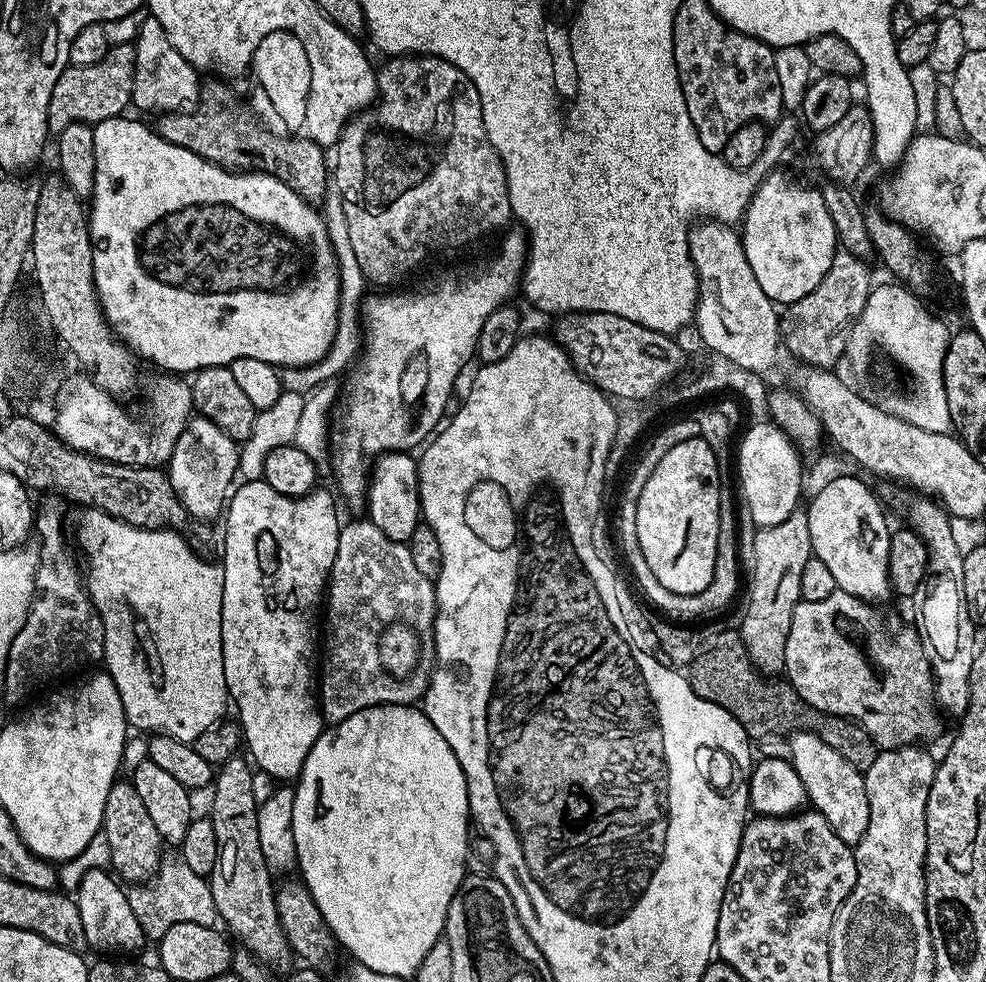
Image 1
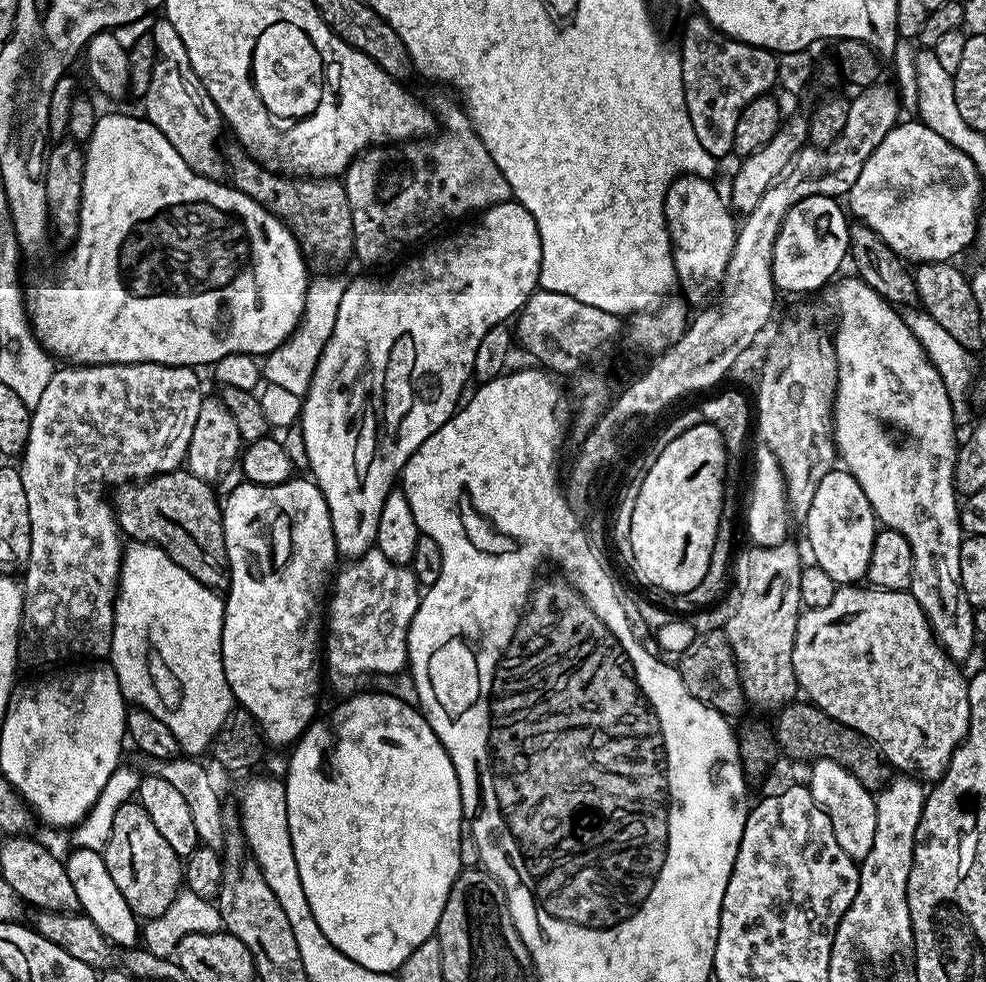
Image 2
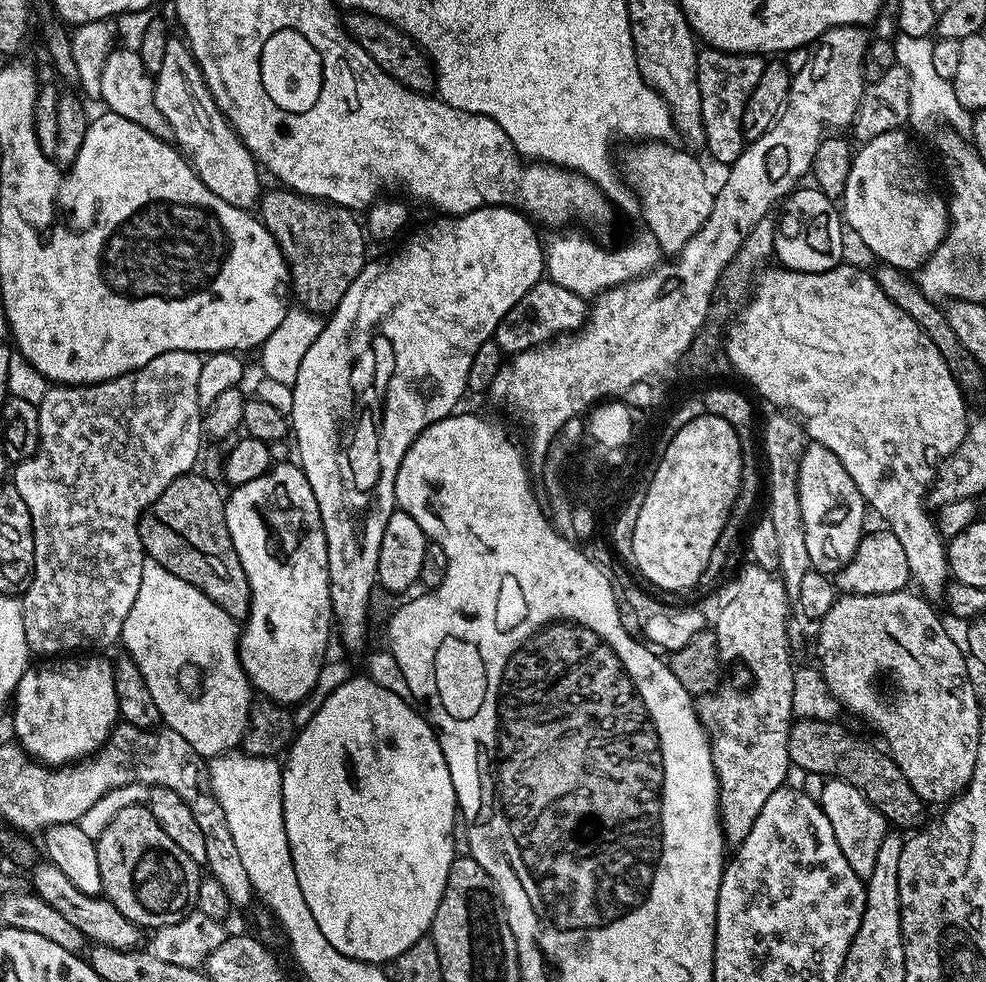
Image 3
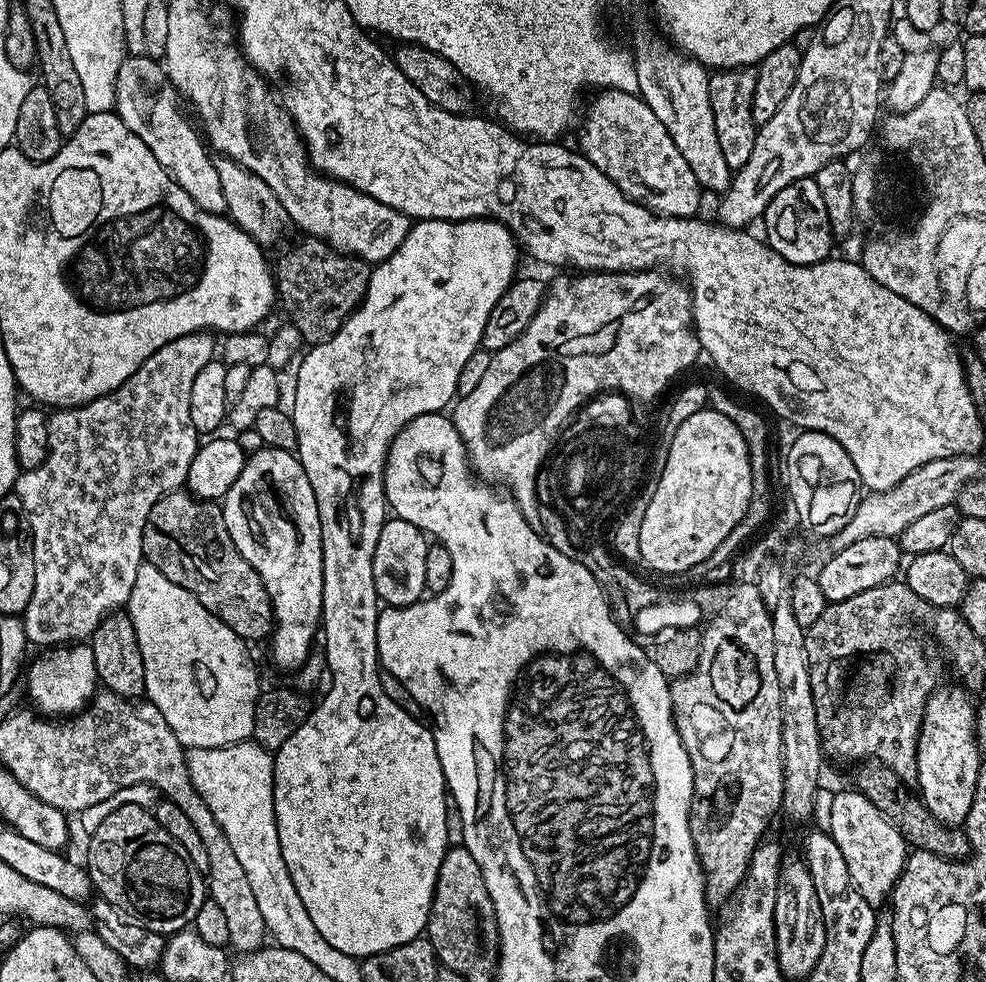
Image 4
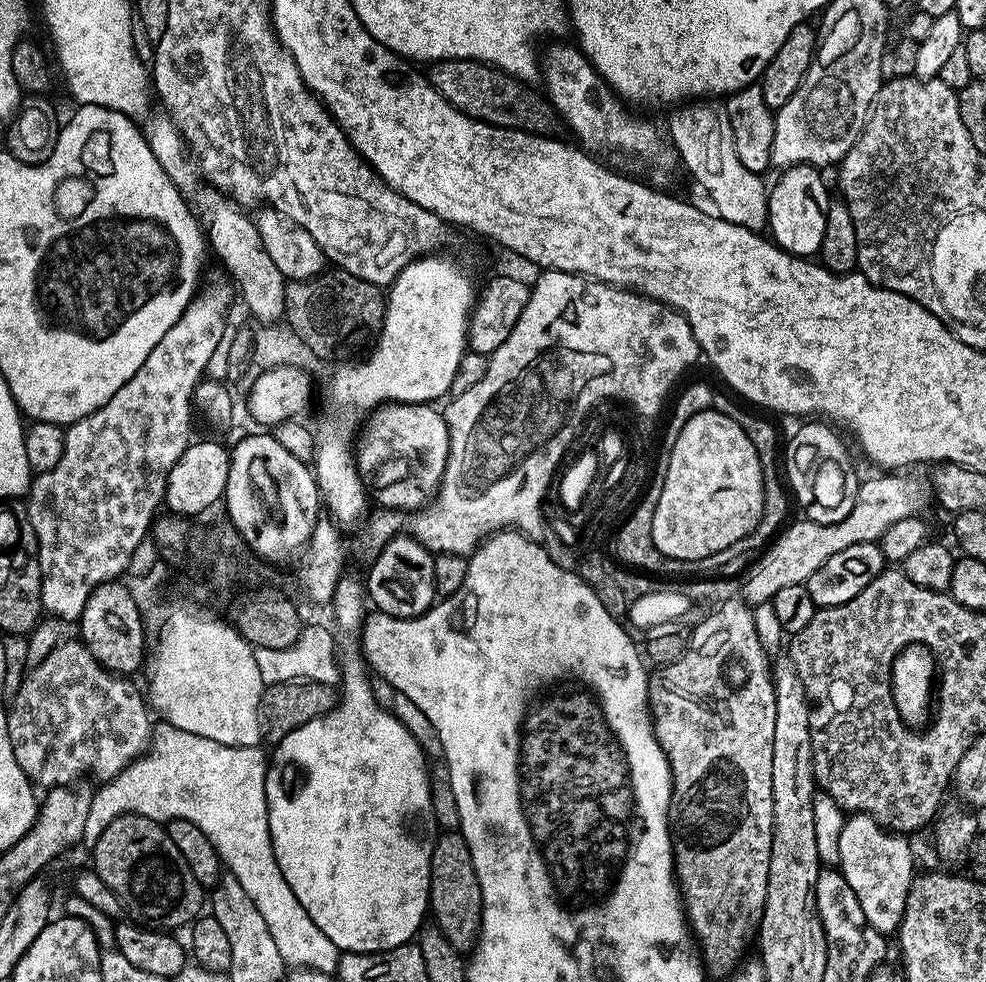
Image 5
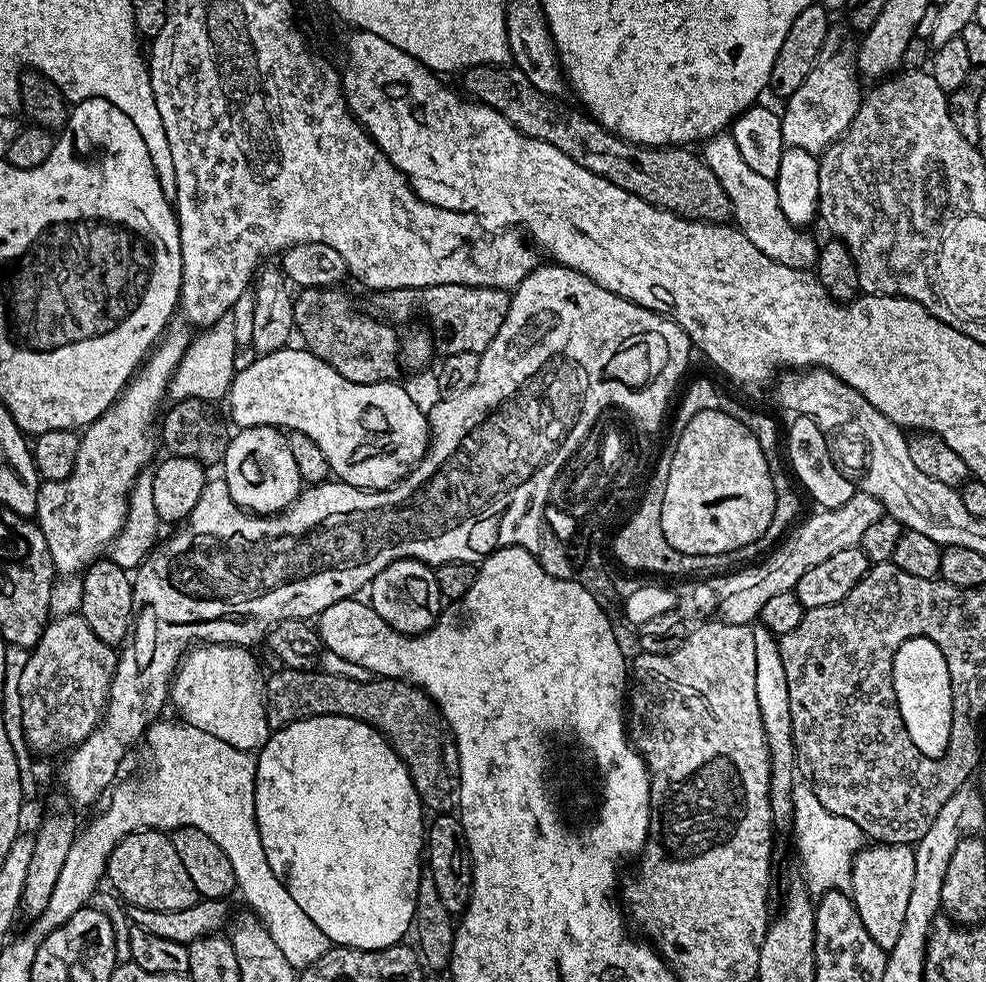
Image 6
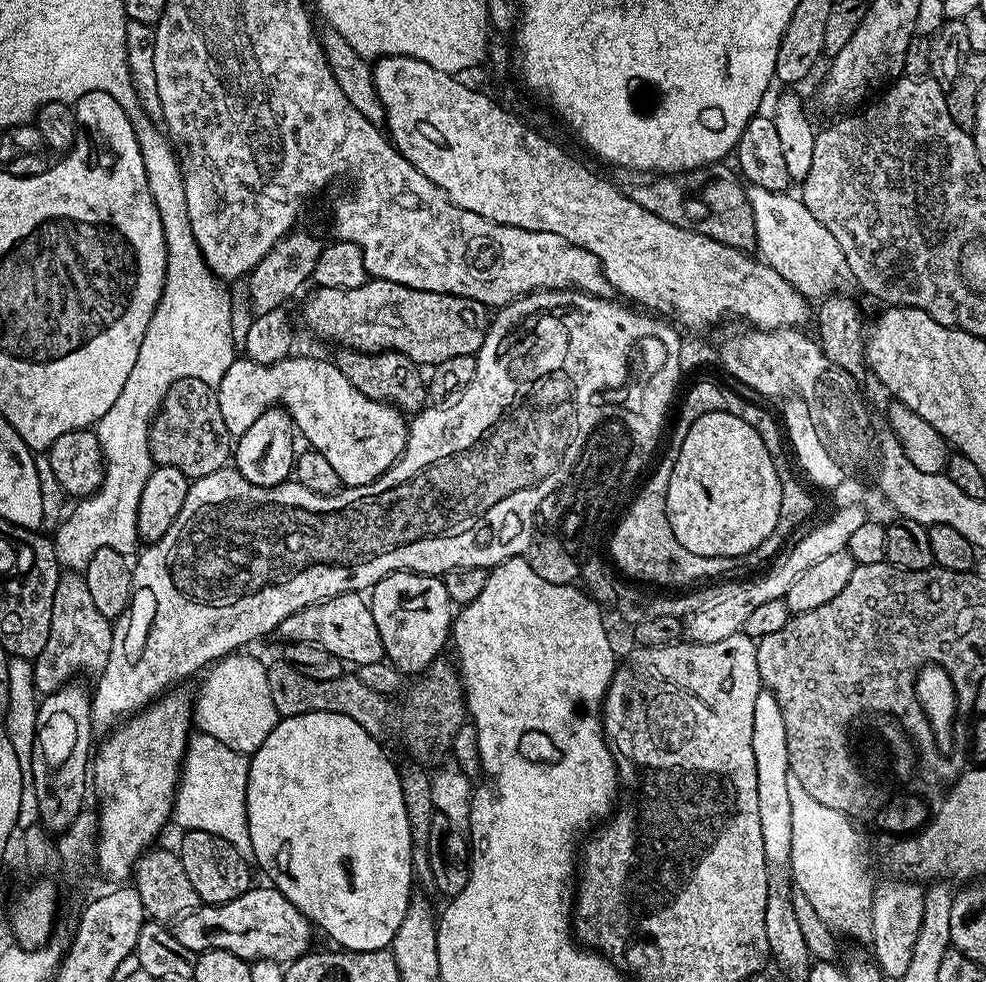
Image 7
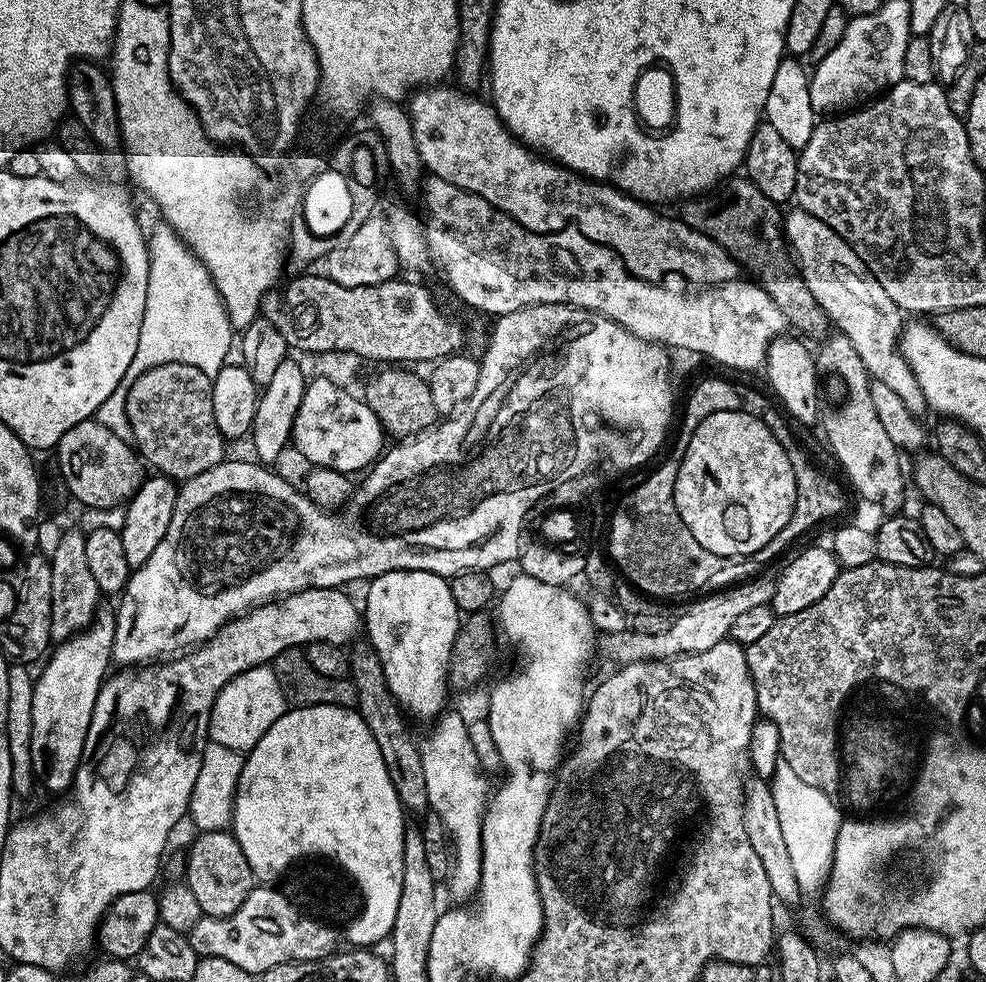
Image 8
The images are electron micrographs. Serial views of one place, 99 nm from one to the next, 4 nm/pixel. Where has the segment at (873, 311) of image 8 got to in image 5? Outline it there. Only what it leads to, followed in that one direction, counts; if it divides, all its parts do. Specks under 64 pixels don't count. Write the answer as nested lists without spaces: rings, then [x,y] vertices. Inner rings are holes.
[[[700,98],[695,102],[684,102],[679,106],[673,107],[671,109],[672,117],[668,120],[668,132],[666,128],[666,136],[670,141],[673,148],[676,149],[676,154],[679,160],[679,163],[682,165],[683,171],[684,168],[689,172],[690,175],[693,176],[694,179],[700,183],[700,188],[702,191],[708,195],[708,200],[713,204],[711,207],[714,209],[715,215],[721,216],[726,222],[734,222],[734,226],[746,226],[752,232],[763,233],[765,231],[767,222],[768,222],[768,194],[769,189],[764,188],[764,184],[759,175],[755,172],[751,172],[750,170],[746,170],[746,166],[742,166],[742,162],[738,162],[738,150],[734,150],[734,134],[732,133],[732,127],[730,126],[730,118],[728,117],[727,107],[723,103],[720,102],[709,102],[707,99]]]

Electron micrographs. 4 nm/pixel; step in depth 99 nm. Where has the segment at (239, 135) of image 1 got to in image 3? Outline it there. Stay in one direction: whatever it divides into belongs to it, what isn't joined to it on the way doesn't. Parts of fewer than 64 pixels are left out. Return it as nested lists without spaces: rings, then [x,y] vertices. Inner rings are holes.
[[[275,186],[263,193],[258,201],[258,218],[264,223],[264,228],[270,230],[272,237],[278,242],[285,262],[288,263],[288,278],[290,292],[295,303],[308,312],[331,314],[342,302],[342,294],[350,290],[350,282],[358,278],[364,269],[364,240],[366,232],[356,221],[357,213],[351,208],[342,208],[339,204],[329,204],[310,196],[301,196],[299,192],[291,191],[283,186]]]

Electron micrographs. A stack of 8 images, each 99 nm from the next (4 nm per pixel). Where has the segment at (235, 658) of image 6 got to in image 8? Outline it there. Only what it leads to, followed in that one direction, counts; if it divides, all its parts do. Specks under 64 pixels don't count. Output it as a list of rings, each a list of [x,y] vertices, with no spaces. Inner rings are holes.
[[[261,666],[246,670],[226,682],[214,702],[208,723],[211,743],[230,746],[230,750],[247,754],[256,745],[258,738],[262,738],[262,734],[266,734],[266,730],[270,730],[270,726],[274,726],[274,722],[282,718],[284,711],[286,701],[282,686],[278,686],[278,678],[272,667]]]

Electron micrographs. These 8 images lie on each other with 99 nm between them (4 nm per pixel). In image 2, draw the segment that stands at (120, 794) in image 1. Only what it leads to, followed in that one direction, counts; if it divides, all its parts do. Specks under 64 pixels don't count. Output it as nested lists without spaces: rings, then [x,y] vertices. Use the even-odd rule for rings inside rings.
[[[138,802],[123,804],[114,814],[114,826],[110,830],[108,845],[102,853],[106,862],[106,870],[110,870],[110,878],[114,878],[122,898],[130,906],[137,918],[151,918],[162,914],[170,902],[182,891],[184,866],[182,857],[174,854],[170,846],[158,834],[154,822],[150,822],[150,814]]]

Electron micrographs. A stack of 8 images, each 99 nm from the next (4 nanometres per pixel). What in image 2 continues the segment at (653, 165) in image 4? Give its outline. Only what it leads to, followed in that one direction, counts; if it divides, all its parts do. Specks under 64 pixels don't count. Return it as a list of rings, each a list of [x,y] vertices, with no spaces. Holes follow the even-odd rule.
[[[680,176],[670,186],[664,199],[664,217],[668,233],[672,239],[672,257],[676,267],[676,278],[679,287],[684,287],[683,299],[689,305],[703,305],[712,291],[719,289],[726,274],[727,264],[730,262],[736,242],[738,220],[730,207],[729,201],[720,197],[720,192],[709,179],[703,176]]]

